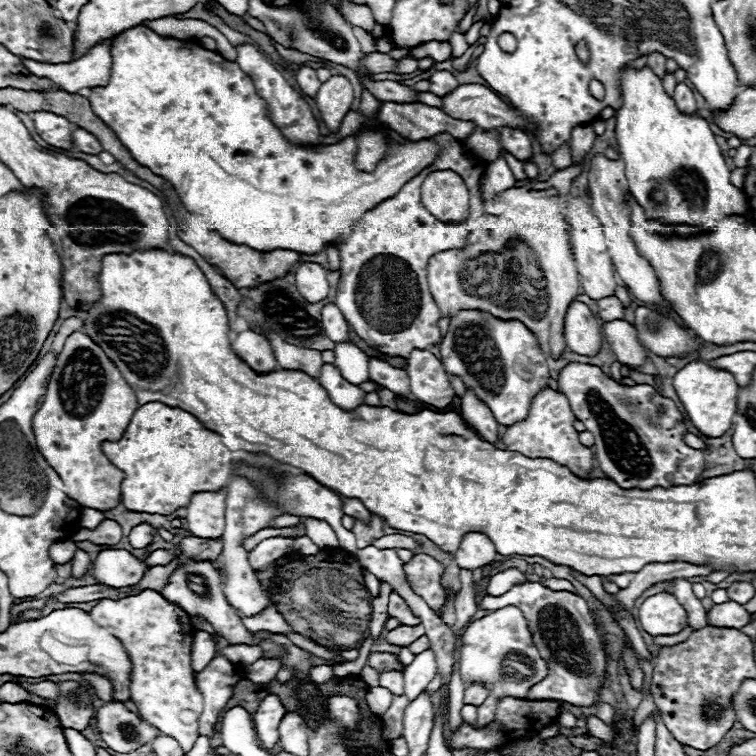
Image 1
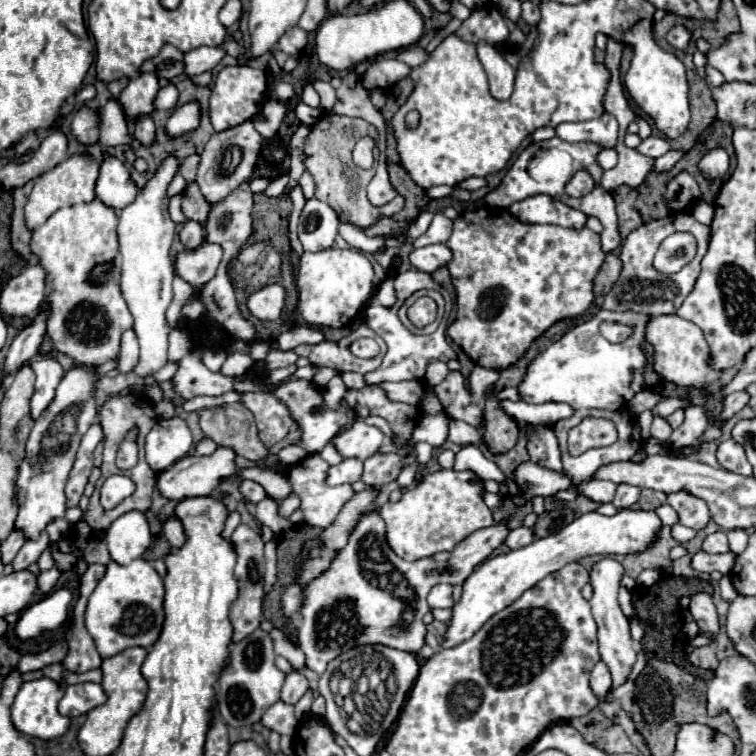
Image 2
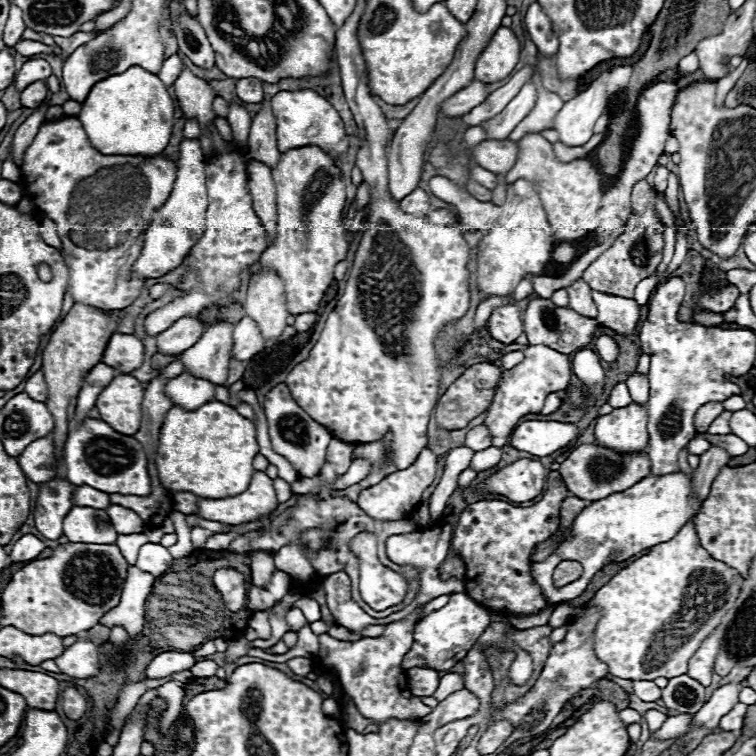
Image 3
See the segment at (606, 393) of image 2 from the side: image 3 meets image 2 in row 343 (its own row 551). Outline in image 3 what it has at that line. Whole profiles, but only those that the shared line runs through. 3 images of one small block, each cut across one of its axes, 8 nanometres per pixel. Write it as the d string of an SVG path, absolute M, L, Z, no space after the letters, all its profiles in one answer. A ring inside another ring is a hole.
M672 472L672 474L664 474L664 476L646 476L632 488L628 488L624 492L616 492L608 498L596 500L590 506L586 506L574 520L572 534L546 560L532 564L532 576L540 584L546 600L550 604L574 600L576 596L580 596L586 590L592 576L604 568L612 550L618 550L618 556L614 560L624 562L624 560L652 548L654 544L666 542L666 540L674 538L678 534L678 530L700 512L700 506L702 506L702 502L694 496L692 474ZM562 560L580 562L584 572L578 580L556 588L552 574L554 574L554 568Z

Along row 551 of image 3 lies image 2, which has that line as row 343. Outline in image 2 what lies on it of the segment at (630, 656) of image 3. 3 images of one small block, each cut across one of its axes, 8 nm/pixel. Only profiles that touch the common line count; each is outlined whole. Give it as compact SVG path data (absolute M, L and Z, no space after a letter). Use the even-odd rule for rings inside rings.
M668 314L668 316L658 316L652 318L648 328L646 328L646 340L652 344L654 348L654 370L680 386L696 386L700 390L712 390L718 384L720 372L714 372L708 366L708 348L706 348L706 340L702 336L702 330L688 322L682 320L676 314Z

